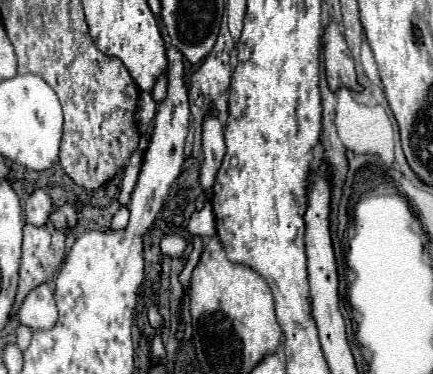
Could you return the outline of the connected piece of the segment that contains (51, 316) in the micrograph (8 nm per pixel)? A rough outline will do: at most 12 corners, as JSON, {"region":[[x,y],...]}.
{"region":[[49,284],[27,294],[19,320],[31,330],[49,330],[57,308]]}

